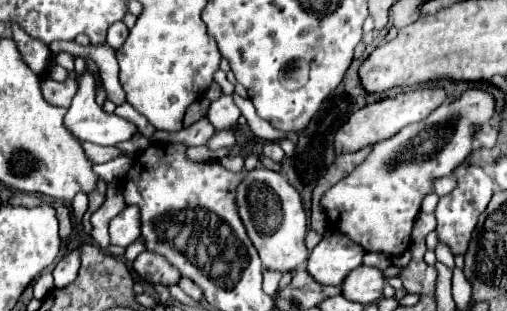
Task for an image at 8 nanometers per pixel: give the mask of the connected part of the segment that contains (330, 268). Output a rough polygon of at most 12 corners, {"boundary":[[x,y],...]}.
{"boundary":[[328,230],[310,252],[308,272],[338,286],[358,266],[364,248]]}

